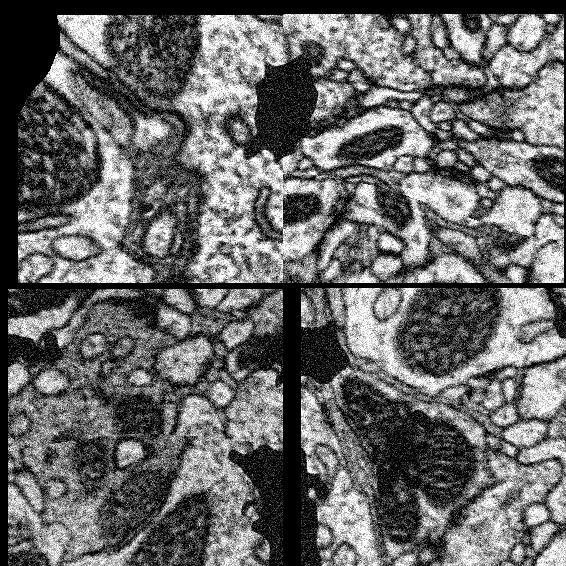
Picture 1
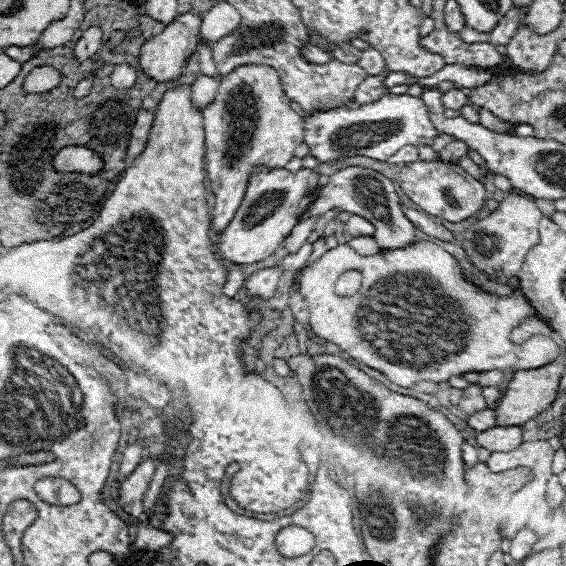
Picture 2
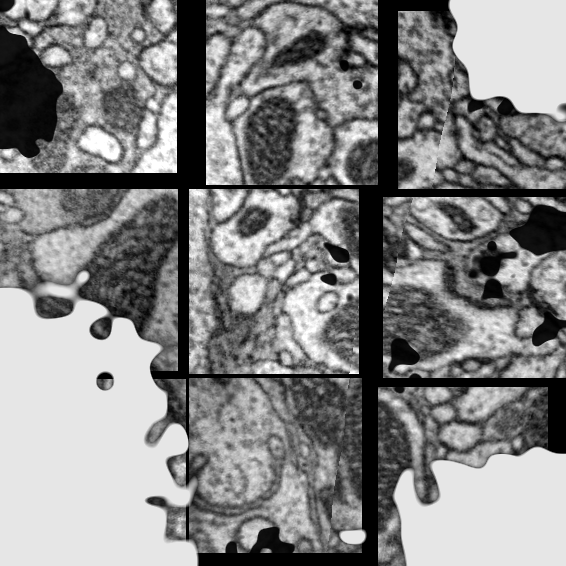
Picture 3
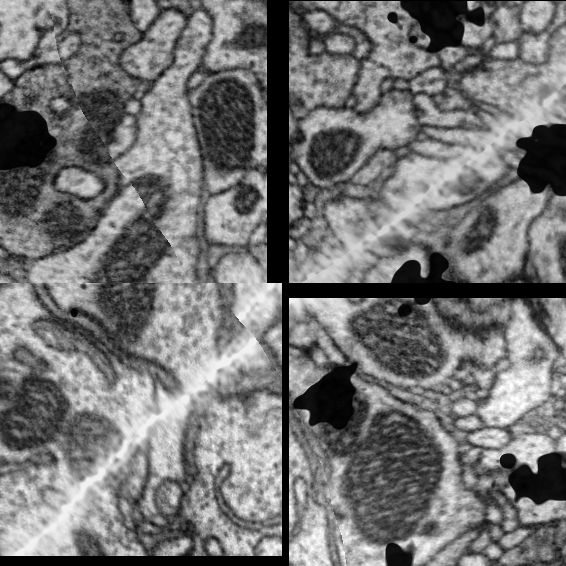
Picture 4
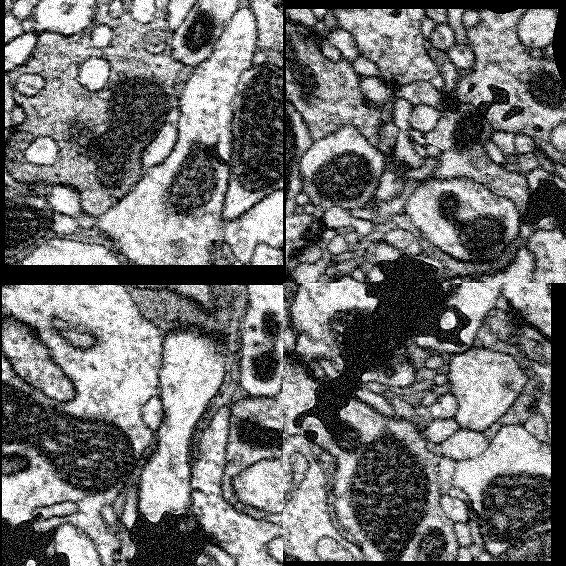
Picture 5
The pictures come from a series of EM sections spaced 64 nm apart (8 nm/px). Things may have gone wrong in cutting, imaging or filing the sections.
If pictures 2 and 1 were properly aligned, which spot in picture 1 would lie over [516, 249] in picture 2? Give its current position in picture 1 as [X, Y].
[529, 246]

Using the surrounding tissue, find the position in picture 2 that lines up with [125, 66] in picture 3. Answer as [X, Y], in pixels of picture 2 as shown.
[121, 68]

